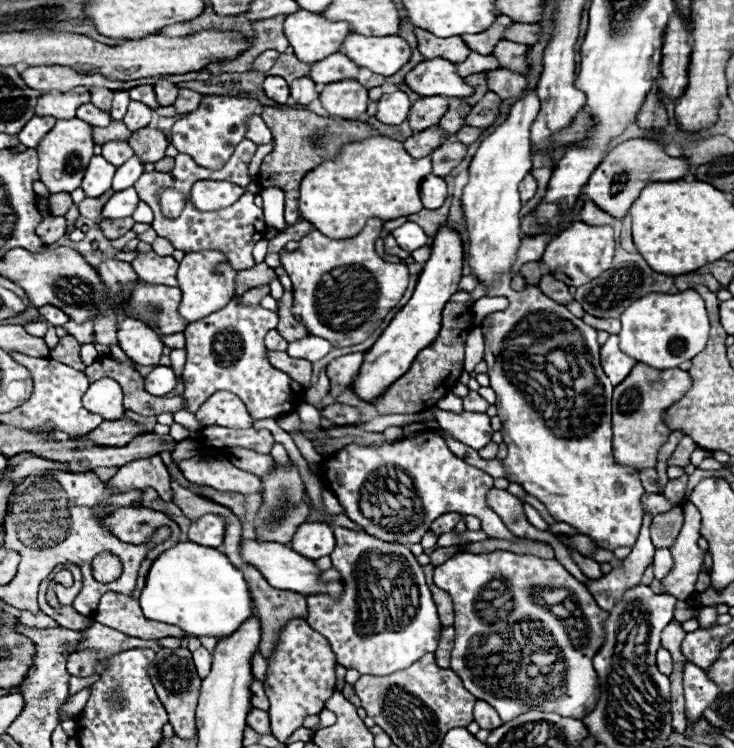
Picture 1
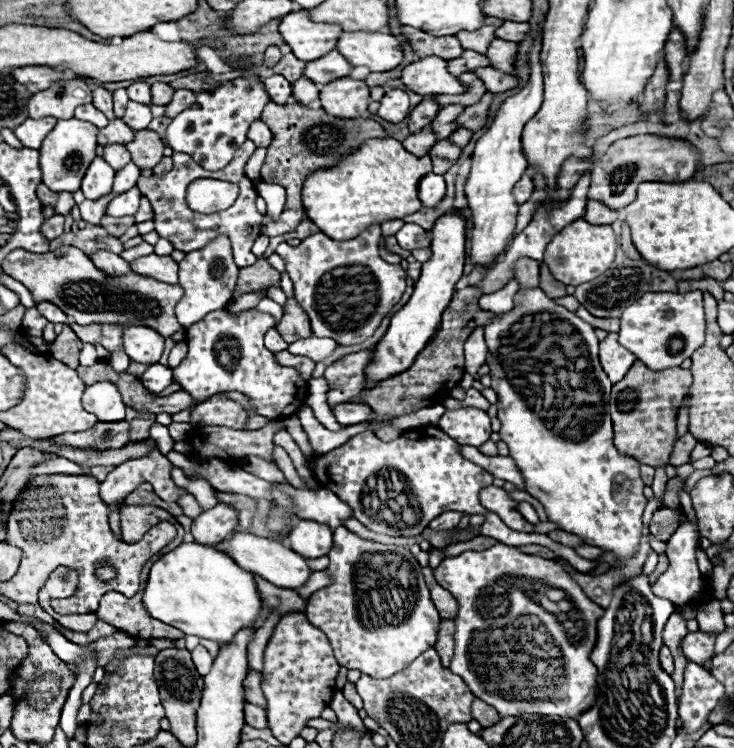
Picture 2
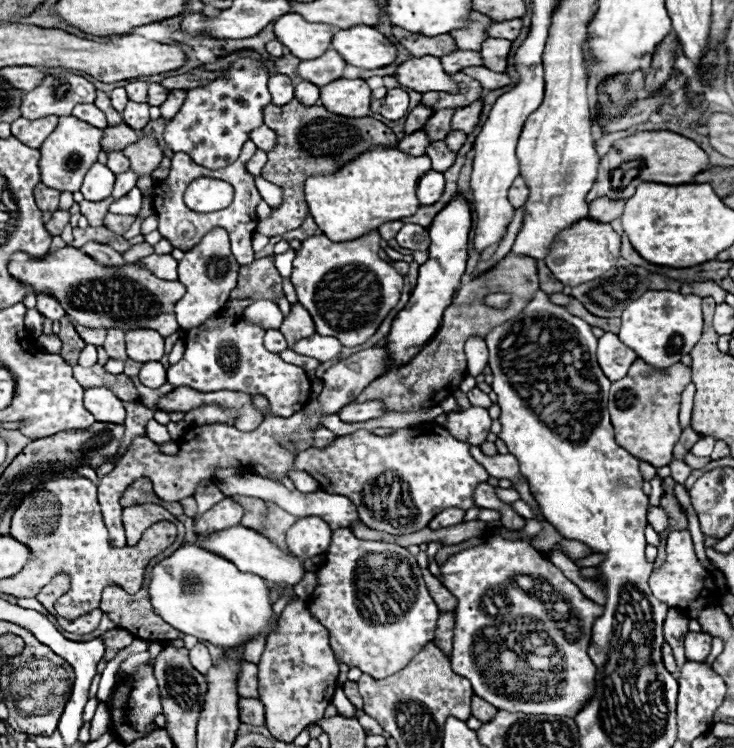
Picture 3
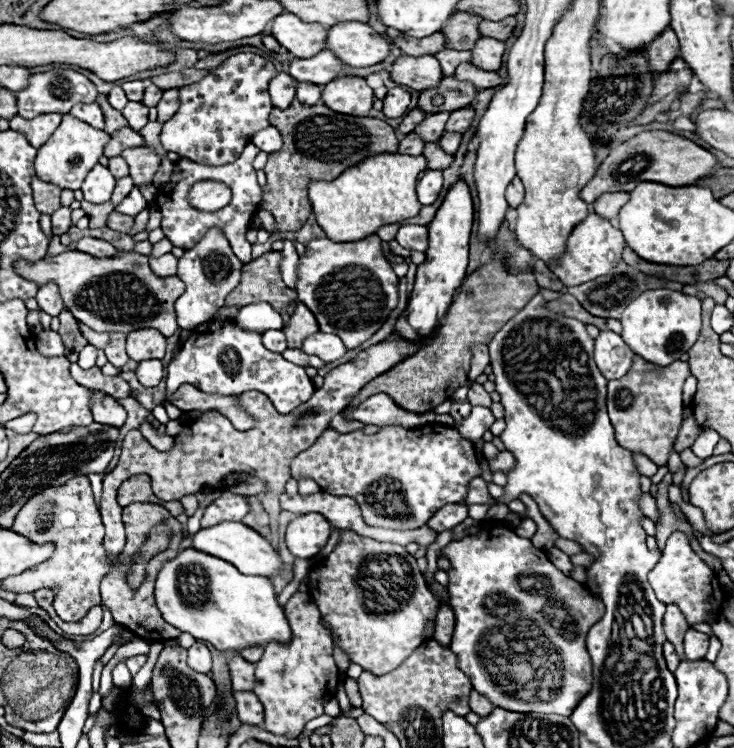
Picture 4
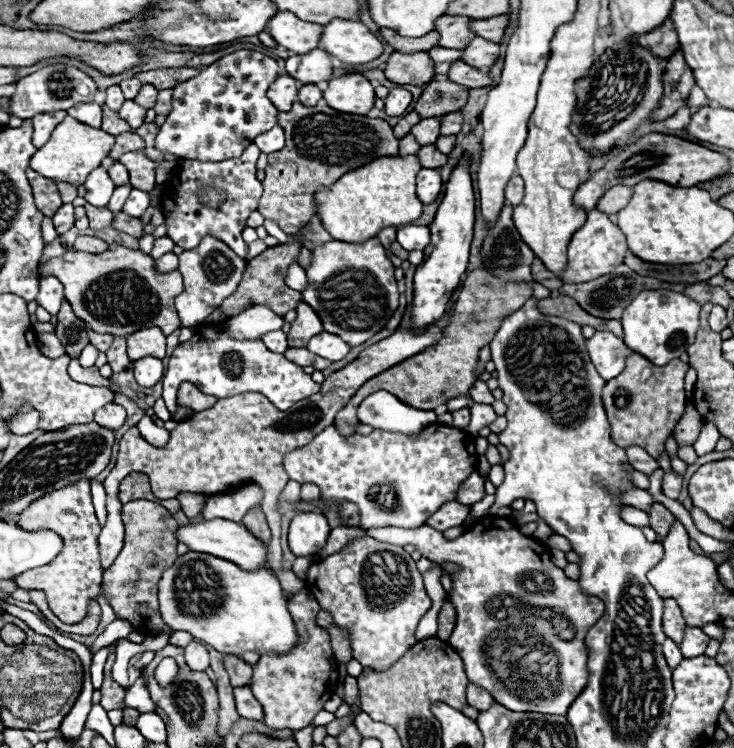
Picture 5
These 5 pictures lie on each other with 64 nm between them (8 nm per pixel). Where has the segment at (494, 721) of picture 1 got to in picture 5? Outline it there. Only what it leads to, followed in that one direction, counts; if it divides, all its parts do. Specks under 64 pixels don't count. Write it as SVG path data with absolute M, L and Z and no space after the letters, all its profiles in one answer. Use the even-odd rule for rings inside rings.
M468 684L466 696L468 696L468 704L470 704L472 708L476 708L476 710L482 710L482 712L484 712L484 708L490 708L492 702L494 702L492 696L490 696L486 690L478 688L476 684Z

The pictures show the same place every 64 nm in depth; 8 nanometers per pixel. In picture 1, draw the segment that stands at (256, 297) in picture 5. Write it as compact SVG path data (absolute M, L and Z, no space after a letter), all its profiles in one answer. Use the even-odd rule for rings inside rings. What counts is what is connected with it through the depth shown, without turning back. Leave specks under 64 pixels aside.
M264 262L256 264L254 268L248 268L248 270L236 274L236 280L234 280L236 294L244 294L250 288L270 284L274 278L276 278L276 272L272 268L268 268Z

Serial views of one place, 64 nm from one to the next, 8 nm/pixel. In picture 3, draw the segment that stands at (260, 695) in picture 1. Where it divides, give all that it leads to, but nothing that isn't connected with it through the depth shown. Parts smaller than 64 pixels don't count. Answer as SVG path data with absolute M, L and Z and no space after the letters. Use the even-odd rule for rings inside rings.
M242 660L242 672L238 680L238 694L242 698L258 698L258 668Z

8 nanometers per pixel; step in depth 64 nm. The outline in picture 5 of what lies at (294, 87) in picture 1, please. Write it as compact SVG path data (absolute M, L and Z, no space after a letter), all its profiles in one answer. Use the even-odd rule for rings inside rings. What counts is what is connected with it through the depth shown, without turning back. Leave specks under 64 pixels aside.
M302 84L298 88L298 102L306 104L316 104L322 98L322 90L316 84Z

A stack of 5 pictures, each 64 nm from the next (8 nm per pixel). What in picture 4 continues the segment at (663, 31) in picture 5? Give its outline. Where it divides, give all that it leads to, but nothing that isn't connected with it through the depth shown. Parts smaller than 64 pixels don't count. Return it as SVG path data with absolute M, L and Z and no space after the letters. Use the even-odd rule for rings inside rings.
M668 28L662 36L656 38L656 42L652 46L646 48L648 54L648 64L652 68L652 76L660 76L660 72L668 70L668 64L672 64L672 60L676 60L678 56L678 38L676 34Z

